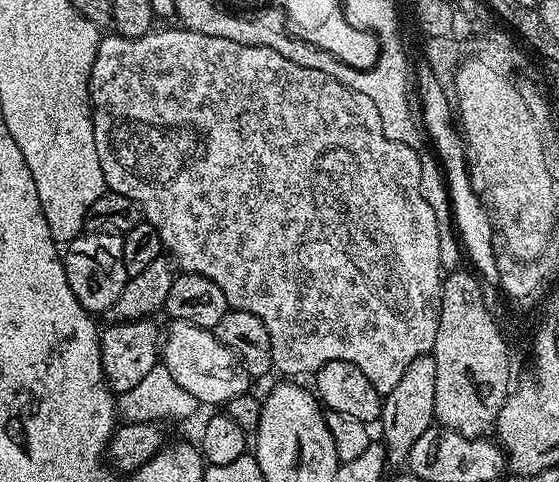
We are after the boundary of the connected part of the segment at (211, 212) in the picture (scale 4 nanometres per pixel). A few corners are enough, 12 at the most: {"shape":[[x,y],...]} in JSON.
{"shape":[[106,33],[96,153],[273,370],[434,350],[422,156],[275,49]]}

